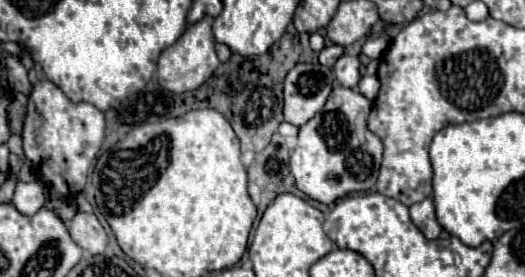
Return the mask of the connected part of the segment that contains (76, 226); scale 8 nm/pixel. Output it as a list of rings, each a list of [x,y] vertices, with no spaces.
[[[76,213],[76,217],[68,223],[68,231],[84,251],[90,255],[102,255],[108,245],[108,235],[94,213]]]

